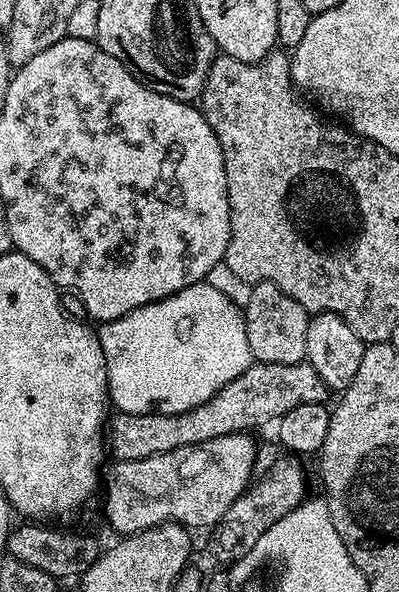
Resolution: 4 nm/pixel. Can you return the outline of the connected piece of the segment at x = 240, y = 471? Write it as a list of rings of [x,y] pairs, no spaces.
[[[247,432],[222,435],[218,439],[206,439],[206,443],[178,447],[150,459],[116,461],[113,469],[107,470],[102,481],[104,493],[104,517],[116,535],[129,535],[164,522],[176,522],[189,531],[211,530],[227,515],[234,501],[242,496],[253,480],[252,468],[256,465],[256,441]]]

